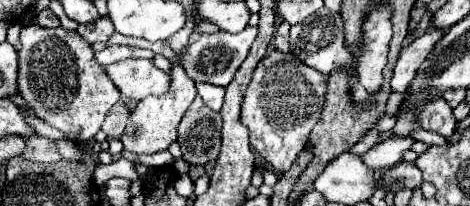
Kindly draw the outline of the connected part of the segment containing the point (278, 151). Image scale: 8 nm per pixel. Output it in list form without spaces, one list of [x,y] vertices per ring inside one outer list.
[[[272,50],[266,58],[260,60],[252,74],[252,82],[248,84],[244,102],[242,102],[242,124],[250,130],[250,146],[280,174],[288,172],[298,154],[304,150],[308,142],[308,134],[312,132],[312,126],[320,118],[320,110],[324,108],[326,102],[326,76],[320,74],[318,70],[306,66],[300,62],[294,54],[284,54],[280,50]]]

